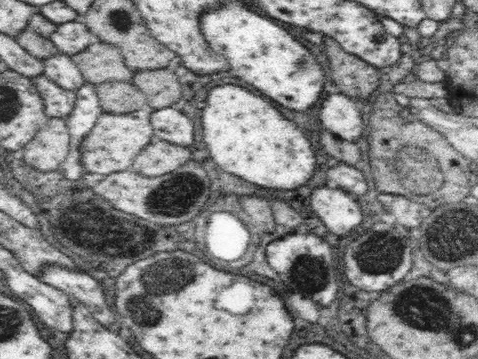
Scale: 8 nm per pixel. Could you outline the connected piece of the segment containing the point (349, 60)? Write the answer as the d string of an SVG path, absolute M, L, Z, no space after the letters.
M332 37L324 38L322 46L331 68L328 84L336 84L336 92L366 101L380 84L378 68L346 52Z

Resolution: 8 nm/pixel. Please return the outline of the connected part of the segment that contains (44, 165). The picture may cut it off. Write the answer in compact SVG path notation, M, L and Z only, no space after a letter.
M49 118L48 123L37 132L34 139L21 148L19 156L32 168L52 172L60 168L66 160L70 147L71 137L66 120Z

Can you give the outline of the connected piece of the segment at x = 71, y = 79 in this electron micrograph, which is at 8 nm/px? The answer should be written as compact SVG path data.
M60 52L43 59L43 74L63 89L79 89L86 81L71 55Z

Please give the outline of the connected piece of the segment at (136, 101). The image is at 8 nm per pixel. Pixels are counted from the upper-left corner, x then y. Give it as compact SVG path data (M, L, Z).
M106 81L95 86L104 112L126 112L126 108L138 110L144 102L144 93L132 82Z

